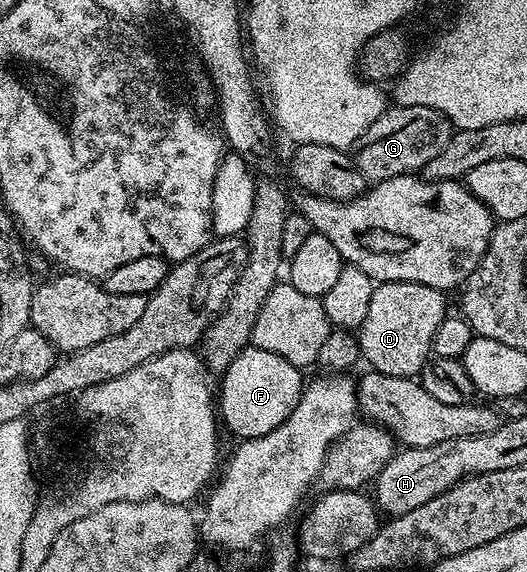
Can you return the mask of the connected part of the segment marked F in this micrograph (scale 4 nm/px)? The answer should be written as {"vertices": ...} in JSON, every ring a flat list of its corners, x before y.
{"vertices":[[254,347,242,349,229,363,229,367,221,374,219,389,217,385,217,413,227,424,229,432,235,439,260,437,269,435,297,407,299,397,305,388,305,380,300,366,289,363,289,359,281,359,281,355,273,355,273,351,261,351]]}

